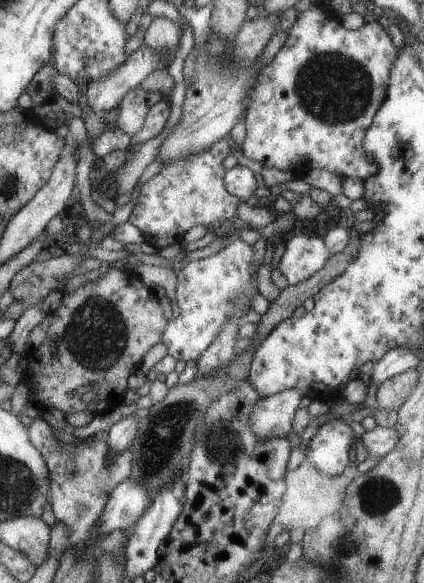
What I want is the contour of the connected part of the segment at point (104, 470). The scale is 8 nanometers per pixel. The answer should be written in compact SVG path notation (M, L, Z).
M37 416L31 426L29 426L29 438L33 446L37 448L40 455L45 459L46 467L48 468L50 475L50 485L46 492L48 504L51 504L56 520L64 522L71 529L71 534L69 535L70 544L75 546L84 543L92 535L92 528L96 527L96 520L103 510L110 492L120 482L129 478L132 471L132 452L129 448L119 453L115 459L111 459L108 453L107 432L99 432L94 435L91 444L81 444L76 447L66 445L65 448L61 448L63 443L53 436L53 430L51 425L49 425L42 416Z

